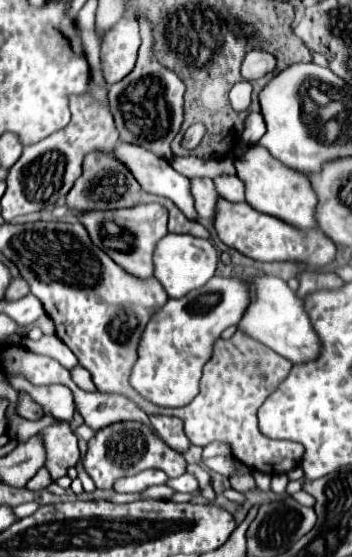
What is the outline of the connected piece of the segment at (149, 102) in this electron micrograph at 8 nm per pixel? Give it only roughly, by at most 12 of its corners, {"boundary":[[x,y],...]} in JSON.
{"boundary":[[152,29],[108,89],[120,141],[170,161],[184,83],[152,57]]}

